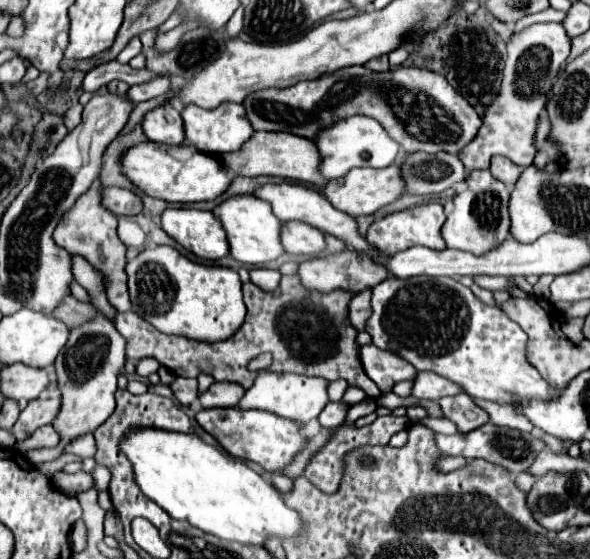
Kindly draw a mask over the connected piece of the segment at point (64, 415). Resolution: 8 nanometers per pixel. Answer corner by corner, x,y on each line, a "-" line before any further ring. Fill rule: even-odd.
100,312
92,322
70,330
70,338
56,358
56,374
58,374
58,390
62,394
62,406
52,426
60,434
60,444
56,448
40,448
28,452
26,459
30,464
36,466
46,460
56,460
58,456
62,456
64,448
72,440
80,438
82,434
94,432
114,412
116,378
126,362
124,348
126,348
124,338
118,334
112,322
106,320

